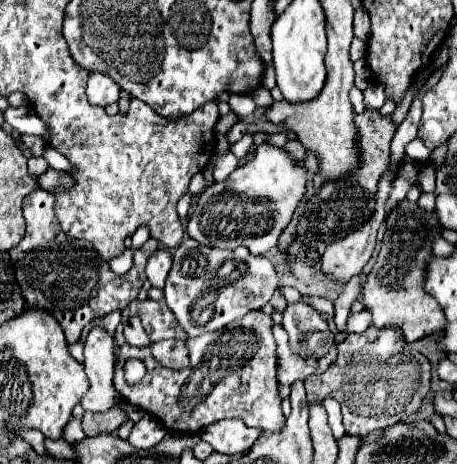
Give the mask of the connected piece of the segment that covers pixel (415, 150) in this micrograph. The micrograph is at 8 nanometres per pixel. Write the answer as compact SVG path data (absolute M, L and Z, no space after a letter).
M409 143L405 147L405 155L419 161L419 163L425 163L429 161L429 155L431 155L431 149L425 147L425 143Z

